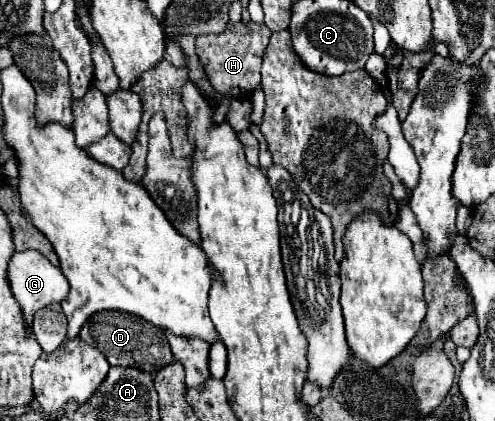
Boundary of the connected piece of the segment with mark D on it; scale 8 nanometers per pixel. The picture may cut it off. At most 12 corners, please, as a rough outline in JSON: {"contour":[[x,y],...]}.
{"contour":[[98,312],[80,338],[112,366],[158,372],[174,360],[164,330]]}

